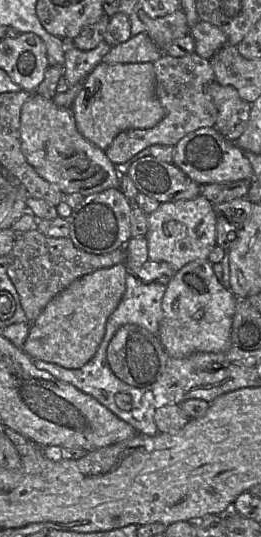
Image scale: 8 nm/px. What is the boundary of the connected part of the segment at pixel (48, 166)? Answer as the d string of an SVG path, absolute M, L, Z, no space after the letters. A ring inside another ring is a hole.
M33 93L21 108L20 136L21 151L27 162L43 179L56 186L64 195L78 193L87 197L110 188L120 188L118 174L105 150L92 144L78 131L72 107L59 107L52 99Z

